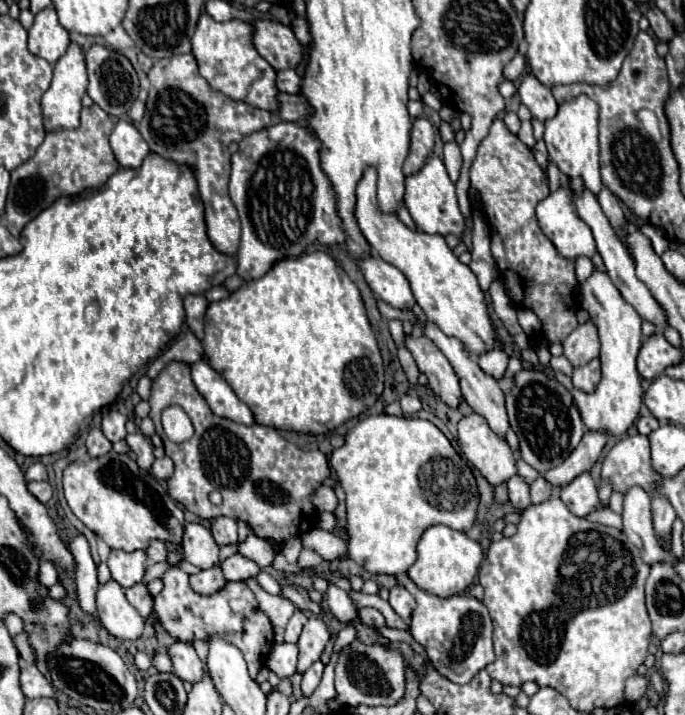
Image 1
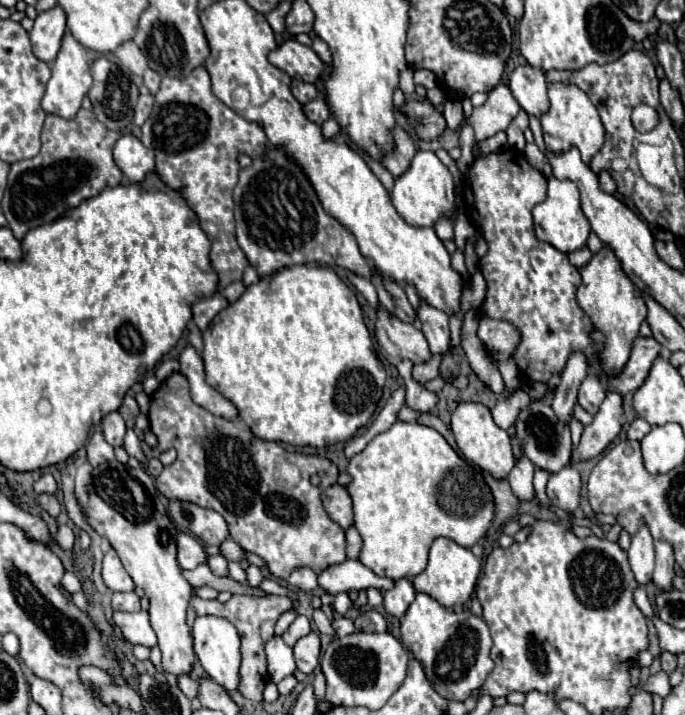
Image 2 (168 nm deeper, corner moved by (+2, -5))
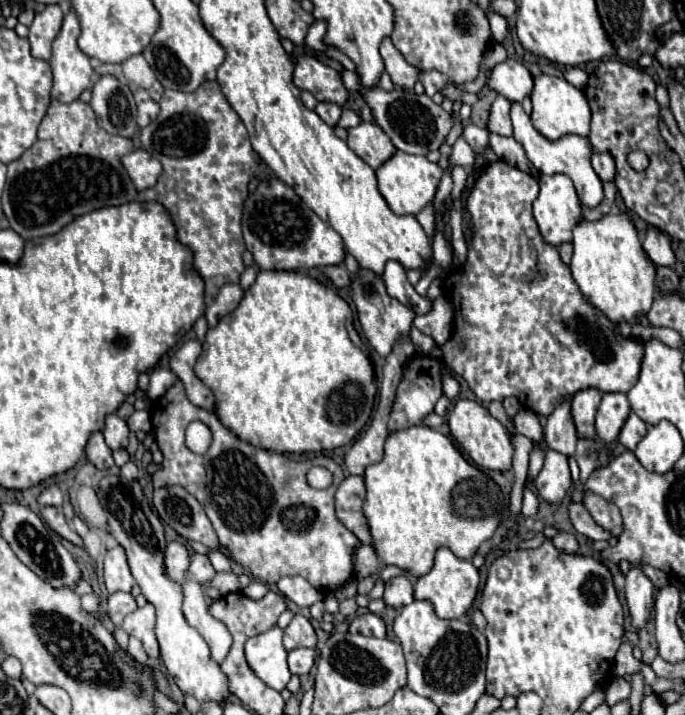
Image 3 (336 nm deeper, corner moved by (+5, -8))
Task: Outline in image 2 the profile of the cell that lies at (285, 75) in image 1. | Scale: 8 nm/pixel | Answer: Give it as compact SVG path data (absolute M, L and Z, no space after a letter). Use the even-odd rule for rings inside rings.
M293 81L293 85L291 85L291 91L293 91L293 95L295 95L295 99L299 101L299 103L309 103L309 101L313 101L315 97L317 97L317 89L315 89L315 85L311 85L311 83L303 83L303 81Z

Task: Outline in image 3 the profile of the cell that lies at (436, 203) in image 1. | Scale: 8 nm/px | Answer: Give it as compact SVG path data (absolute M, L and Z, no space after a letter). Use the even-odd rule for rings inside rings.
M398 150L386 164L382 164L376 170L376 178L378 178L380 194L384 196L384 200L388 202L392 212L416 216L418 212L424 210L424 206L428 202L434 200L436 188L440 184L440 178L444 176L444 172L446 172L446 168L440 168L436 162L430 162L426 156L414 156L414 154L406 154L406 152Z

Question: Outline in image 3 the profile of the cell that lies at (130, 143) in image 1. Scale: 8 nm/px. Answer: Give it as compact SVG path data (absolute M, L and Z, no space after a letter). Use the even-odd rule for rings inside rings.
M134 150L120 158L128 176L132 178L138 192L152 188L162 172L162 166L156 158L152 158L146 150Z

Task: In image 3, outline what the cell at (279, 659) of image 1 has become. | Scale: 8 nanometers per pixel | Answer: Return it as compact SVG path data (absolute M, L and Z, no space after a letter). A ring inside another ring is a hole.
M278 626L262 632L246 642L246 660L256 676L274 690L284 690L290 680L290 670L286 656L288 652L282 646L282 630Z

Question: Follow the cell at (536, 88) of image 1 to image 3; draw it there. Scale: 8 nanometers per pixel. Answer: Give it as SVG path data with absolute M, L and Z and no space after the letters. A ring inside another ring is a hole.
M506 60L496 64L490 72L488 86L498 94L506 96L510 102L522 102L526 96L532 94L534 78L526 66L516 60Z

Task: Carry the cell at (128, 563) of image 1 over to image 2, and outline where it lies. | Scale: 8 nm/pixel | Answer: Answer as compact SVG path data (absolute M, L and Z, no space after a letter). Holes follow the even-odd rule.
M109 549L103 557L103 579L111 591L133 591L135 589L133 579L125 571L115 549Z

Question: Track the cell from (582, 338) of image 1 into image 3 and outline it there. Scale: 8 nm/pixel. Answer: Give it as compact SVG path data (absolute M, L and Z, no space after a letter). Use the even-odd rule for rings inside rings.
M562 398L554 406L552 414L548 416L548 422L544 428L544 442L548 448L562 452L566 456L572 456L576 450L576 440L578 440L578 434L572 420L570 398Z

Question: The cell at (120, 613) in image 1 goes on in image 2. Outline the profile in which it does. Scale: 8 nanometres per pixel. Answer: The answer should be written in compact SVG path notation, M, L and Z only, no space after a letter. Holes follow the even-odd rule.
M117 611L117 613L113 613L113 623L121 627L125 639L131 645L137 645L137 643L145 645L145 647L155 647L157 645L157 635L151 629L147 611L137 611L137 613Z

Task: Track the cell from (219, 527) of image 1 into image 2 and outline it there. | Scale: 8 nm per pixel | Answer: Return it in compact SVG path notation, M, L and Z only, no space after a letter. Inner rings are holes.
M169 501L169 515L181 531L195 535L205 545L221 545L229 537L227 523L213 509L203 509L187 501Z

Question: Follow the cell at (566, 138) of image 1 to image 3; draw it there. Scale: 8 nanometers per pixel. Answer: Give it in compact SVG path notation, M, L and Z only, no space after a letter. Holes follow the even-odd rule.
M540 74L534 78L534 90L532 90L532 124L534 128L548 138L550 142L562 138L564 134L578 134L588 136L590 132L590 106L582 90L566 82L564 78Z

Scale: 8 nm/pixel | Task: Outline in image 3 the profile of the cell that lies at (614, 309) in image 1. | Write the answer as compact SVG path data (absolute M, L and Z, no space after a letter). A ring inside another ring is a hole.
M608 214L598 222L582 220L574 228L574 256L570 262L572 276L584 294L584 300L600 310L610 322L638 322L654 302L656 266L648 260L638 240L636 228L626 214Z

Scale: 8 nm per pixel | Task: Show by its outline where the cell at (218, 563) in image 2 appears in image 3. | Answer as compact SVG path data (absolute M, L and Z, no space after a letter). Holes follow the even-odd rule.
M192 554L192 560L190 560L190 572L192 572L194 580L200 582L200 584L204 584L206 580L210 580L210 578L216 574L216 570L212 568L208 556L204 556L204 554Z

